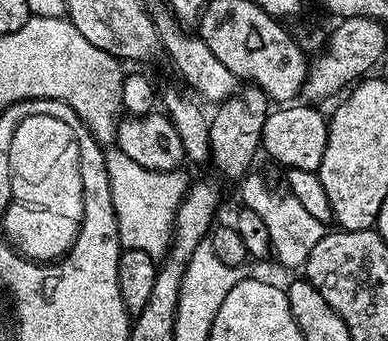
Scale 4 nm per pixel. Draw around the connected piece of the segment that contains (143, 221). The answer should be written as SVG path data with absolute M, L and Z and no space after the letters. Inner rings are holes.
M118 148L106 151L109 172L109 192L113 192L113 208L119 225L119 244L123 250L145 252L156 260L162 259L171 247L175 217L179 205L187 196L189 178L178 170L150 170L129 160Z

